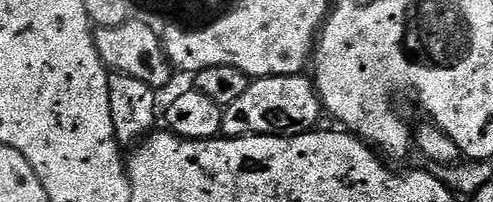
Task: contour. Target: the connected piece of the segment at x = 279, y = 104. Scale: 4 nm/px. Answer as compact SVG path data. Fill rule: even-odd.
M302 73L299 75L272 75L271 77L263 77L262 79L253 79L250 81L250 83L247 85L247 89L239 96L238 99L236 99L235 102L233 102L231 105L227 105L223 109L223 125L221 126L221 135L224 136L224 138L227 139L242 139L243 137L247 137L248 135L306 135L309 131L314 130L318 126L317 123L320 121L322 115L323 119L323 108L321 106L321 99L317 96L317 87L314 85L312 78L308 74Z

